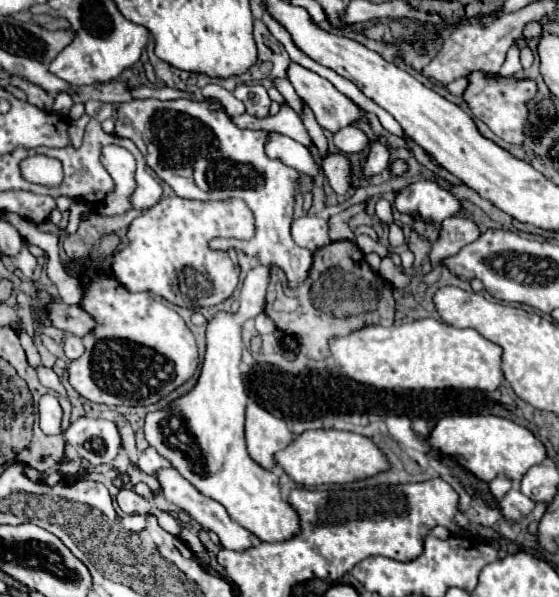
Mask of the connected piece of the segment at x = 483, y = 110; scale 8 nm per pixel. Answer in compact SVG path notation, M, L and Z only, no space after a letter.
M470 72L468 86L462 94L464 102L470 106L474 118L482 120L496 136L506 142L522 144L524 142L524 124L528 122L528 102L536 96L538 86L532 78L502 78L498 74L486 72Z

